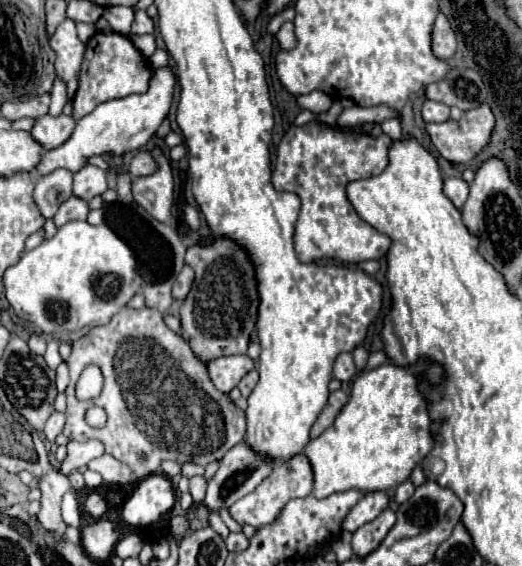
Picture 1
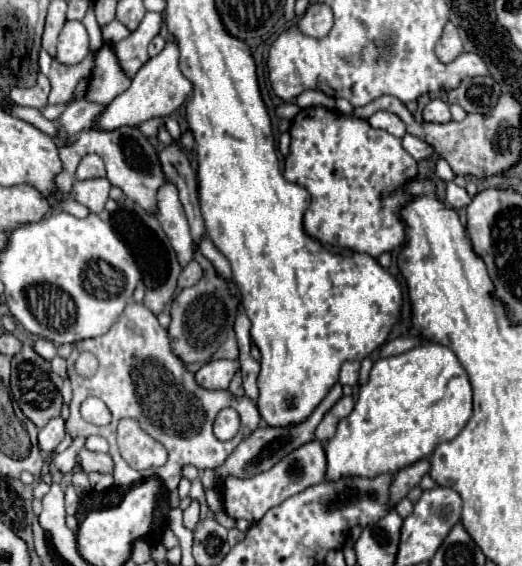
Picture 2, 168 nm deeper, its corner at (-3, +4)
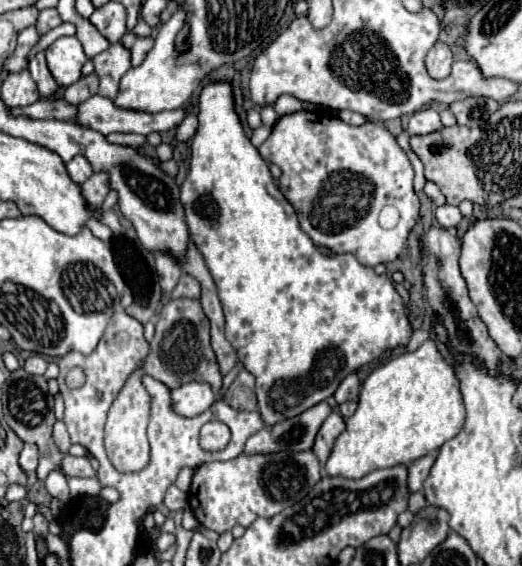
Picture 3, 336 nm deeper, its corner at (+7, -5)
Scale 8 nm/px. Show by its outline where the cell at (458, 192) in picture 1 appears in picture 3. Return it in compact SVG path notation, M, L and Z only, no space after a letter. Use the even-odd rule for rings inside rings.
M446 203L446 205L442 205L442 207L436 209L436 219L438 219L438 223L442 227L448 229L448 227L456 227L462 221L462 213L460 213L458 207Z

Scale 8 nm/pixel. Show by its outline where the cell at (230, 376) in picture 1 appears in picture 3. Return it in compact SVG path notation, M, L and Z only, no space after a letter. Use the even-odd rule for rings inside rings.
M190 381L178 389L172 389L172 405L178 415L192 417L206 411L216 401L216 393L204 381Z

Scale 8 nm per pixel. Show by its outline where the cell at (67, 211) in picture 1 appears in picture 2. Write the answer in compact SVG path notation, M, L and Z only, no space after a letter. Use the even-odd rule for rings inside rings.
M92 178L86 182L78 182L74 180L74 188L72 188L72 196L74 200L78 200L80 204L88 206L90 212L100 214L104 210L104 204L108 200L108 192L110 192L110 182L108 178Z

